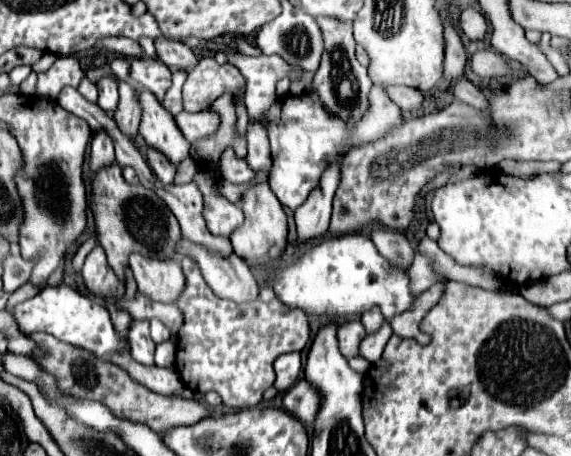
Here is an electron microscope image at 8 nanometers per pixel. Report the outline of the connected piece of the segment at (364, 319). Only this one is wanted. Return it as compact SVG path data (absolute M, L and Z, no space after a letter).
M369 311L369 313L361 315L361 323L363 323L367 335L371 335L371 333L379 331L379 327L383 325L383 319L381 319L381 315L377 311Z

